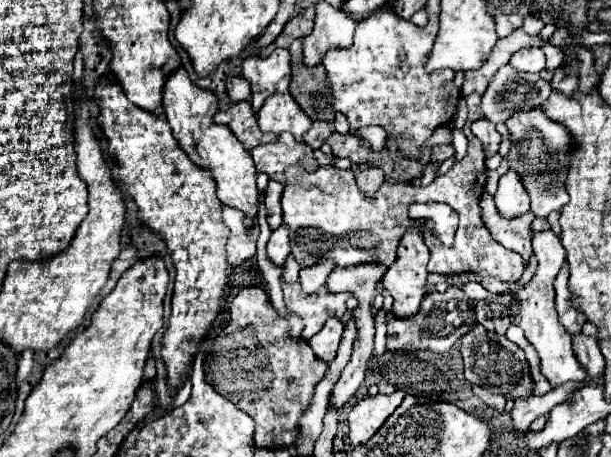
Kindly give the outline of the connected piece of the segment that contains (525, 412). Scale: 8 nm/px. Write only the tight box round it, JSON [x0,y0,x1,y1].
[512,384,570,430]

